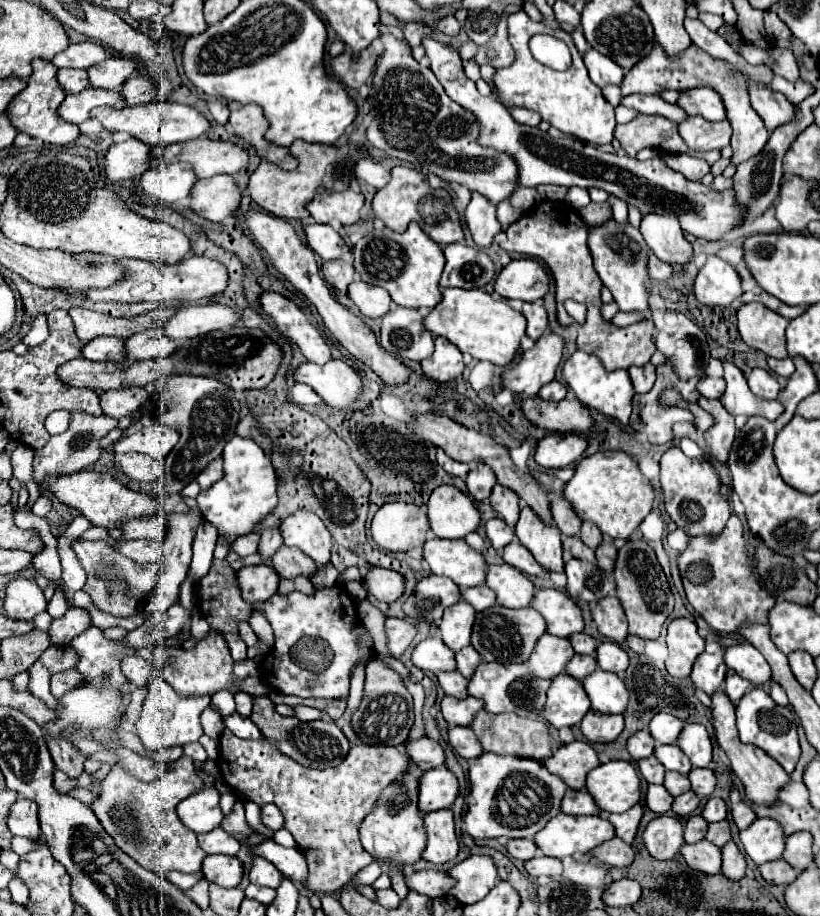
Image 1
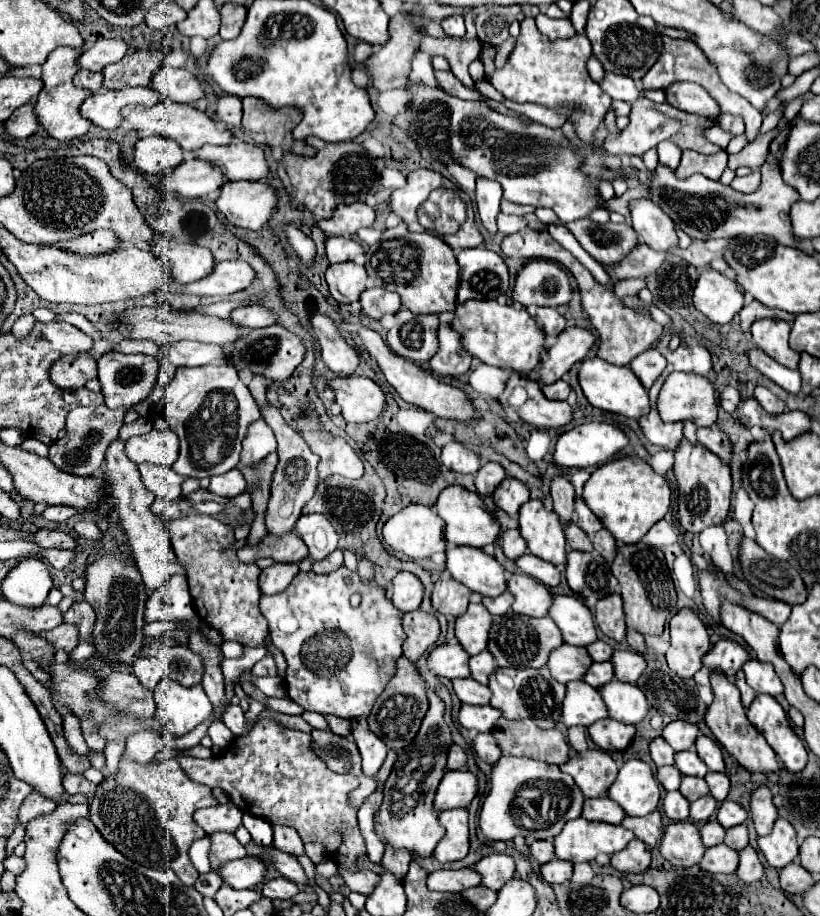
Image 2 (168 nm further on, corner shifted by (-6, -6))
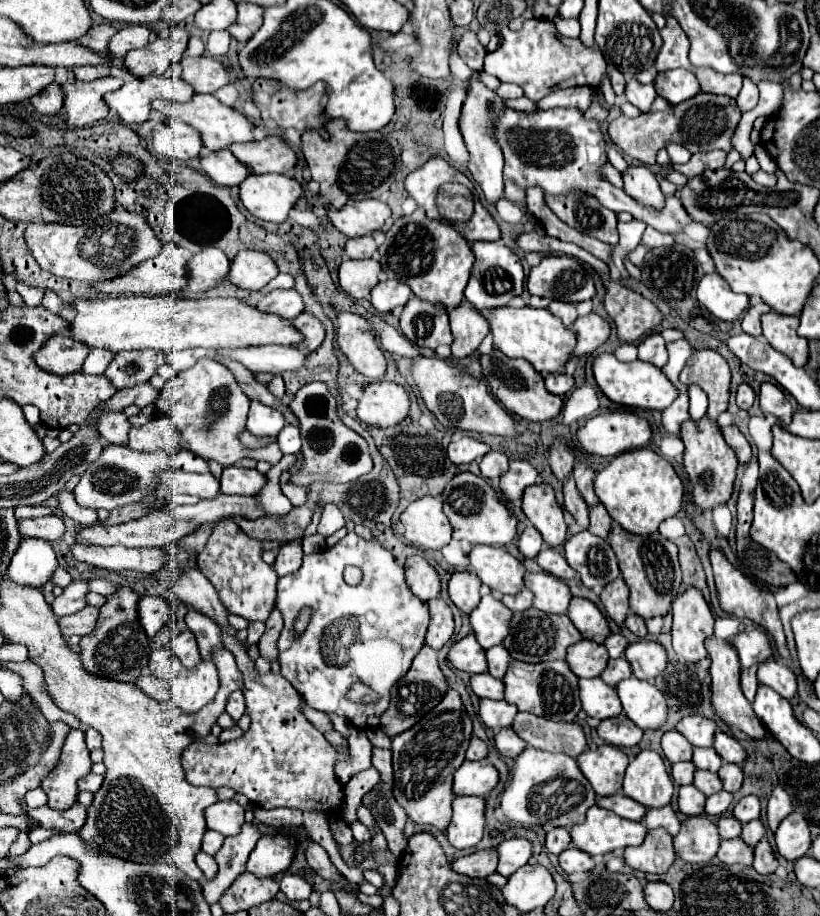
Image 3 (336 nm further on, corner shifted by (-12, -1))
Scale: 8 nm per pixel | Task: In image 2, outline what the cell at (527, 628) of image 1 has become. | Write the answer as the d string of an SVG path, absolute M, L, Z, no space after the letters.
M509 612L505 616L495 616L491 626L491 638L489 638L489 652L495 656L497 666L509 666L509 668L541 668L547 664L549 654L563 644L563 636L557 628L557 624L545 616L545 618L531 618L523 614Z

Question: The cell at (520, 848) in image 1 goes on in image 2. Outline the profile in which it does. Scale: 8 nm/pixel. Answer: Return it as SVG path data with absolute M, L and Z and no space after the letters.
M535 840L535 842L531 844L531 856L535 856L541 864L551 862L551 860L555 858L553 842L547 842L547 840Z

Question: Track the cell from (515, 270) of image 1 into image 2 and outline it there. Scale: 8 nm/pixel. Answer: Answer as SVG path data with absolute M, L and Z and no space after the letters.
M531 260L519 272L513 288L513 302L523 306L563 306L569 304L573 288L563 266L547 260Z

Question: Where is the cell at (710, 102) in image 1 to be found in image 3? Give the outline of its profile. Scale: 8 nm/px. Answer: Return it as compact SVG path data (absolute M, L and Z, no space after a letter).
M673 69L673 71L667 71L665 75L657 75L655 91L657 95L665 97L671 105L677 105L677 103L683 103L685 99L699 95L701 85L691 71Z

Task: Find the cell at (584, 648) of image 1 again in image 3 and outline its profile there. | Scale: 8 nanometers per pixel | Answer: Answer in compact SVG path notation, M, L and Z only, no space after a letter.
M609 635L609 639L605 639L605 649L609 651L609 657L621 657L625 647L627 647L627 639L623 635Z

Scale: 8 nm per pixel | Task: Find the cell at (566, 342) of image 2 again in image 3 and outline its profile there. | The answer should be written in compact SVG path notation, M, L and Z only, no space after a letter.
M589 313L585 317L579 317L575 323L575 335L577 335L577 345L573 349L573 357L583 357L593 353L599 345L603 345L611 333L609 323L599 317L597 313Z

